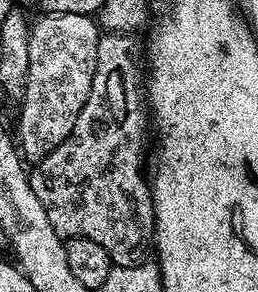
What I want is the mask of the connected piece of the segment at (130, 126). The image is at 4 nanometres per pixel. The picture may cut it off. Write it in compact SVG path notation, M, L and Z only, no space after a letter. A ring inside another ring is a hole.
M105 33L99 41L99 53L95 53L95 77L91 81L91 93L87 97L87 105L83 105L83 113L79 113L79 121L75 121L75 129L71 129L71 137L59 145L47 157L39 160L32 170L29 171L29 184L35 189L35 197L47 209L47 221L51 221L51 229L62 239L74 239L82 235L98 245L103 245L111 257L113 264L119 267L139 267L150 258L154 250L153 245L153 198L149 192L147 182L147 151L145 155L145 138L151 135L151 115L146 107L146 92L143 90L143 51L137 48L134 36L129 33Z

